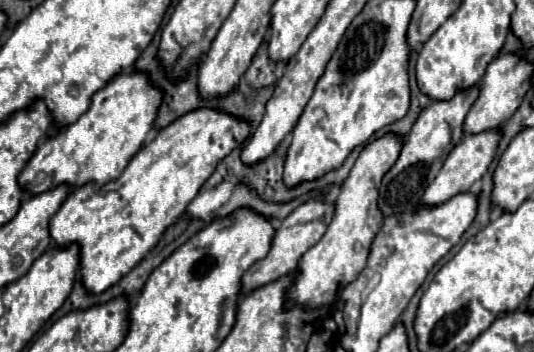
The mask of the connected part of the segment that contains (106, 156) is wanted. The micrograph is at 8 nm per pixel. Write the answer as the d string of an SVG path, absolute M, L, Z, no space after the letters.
M133 71L117 75L107 83L107 87L93 95L89 109L73 125L49 135L47 141L33 153L19 175L21 189L39 195L59 185L75 189L93 183L95 187L103 187L117 179L143 145L147 133L153 129L161 97L161 91L149 85L145 73Z

